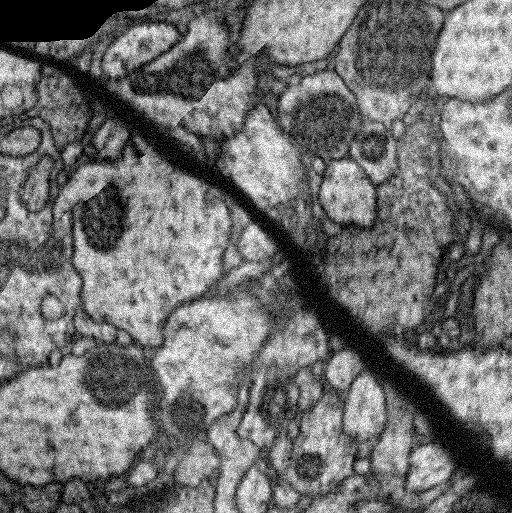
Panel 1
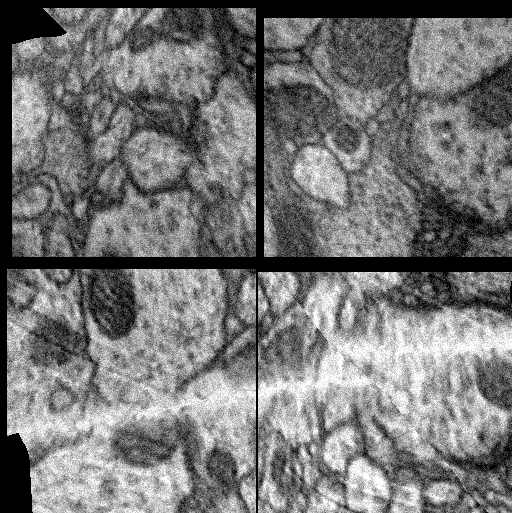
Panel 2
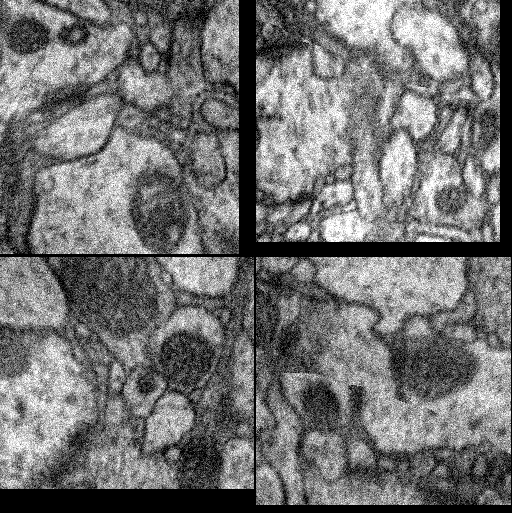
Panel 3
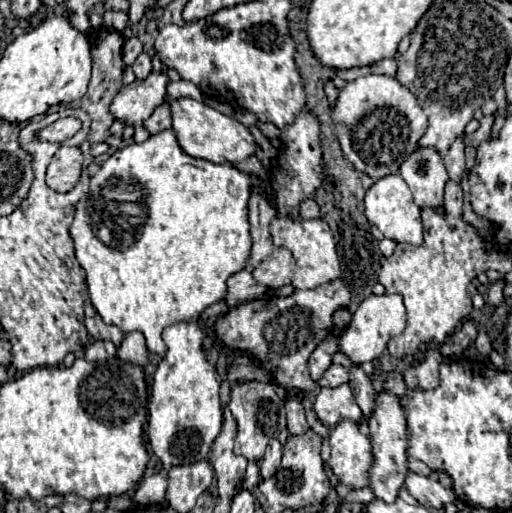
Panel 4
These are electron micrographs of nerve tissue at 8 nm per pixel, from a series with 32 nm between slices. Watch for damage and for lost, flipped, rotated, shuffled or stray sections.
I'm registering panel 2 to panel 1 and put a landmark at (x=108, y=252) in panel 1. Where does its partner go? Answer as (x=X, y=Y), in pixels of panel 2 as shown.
(x=122, y=338)

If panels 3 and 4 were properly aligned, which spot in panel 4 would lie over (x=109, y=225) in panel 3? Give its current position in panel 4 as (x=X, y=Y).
(x=170, y=227)

